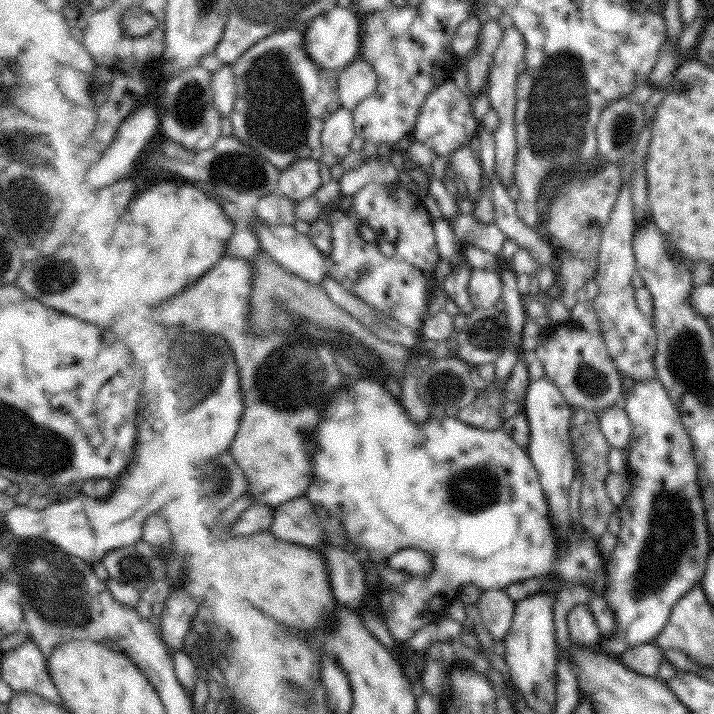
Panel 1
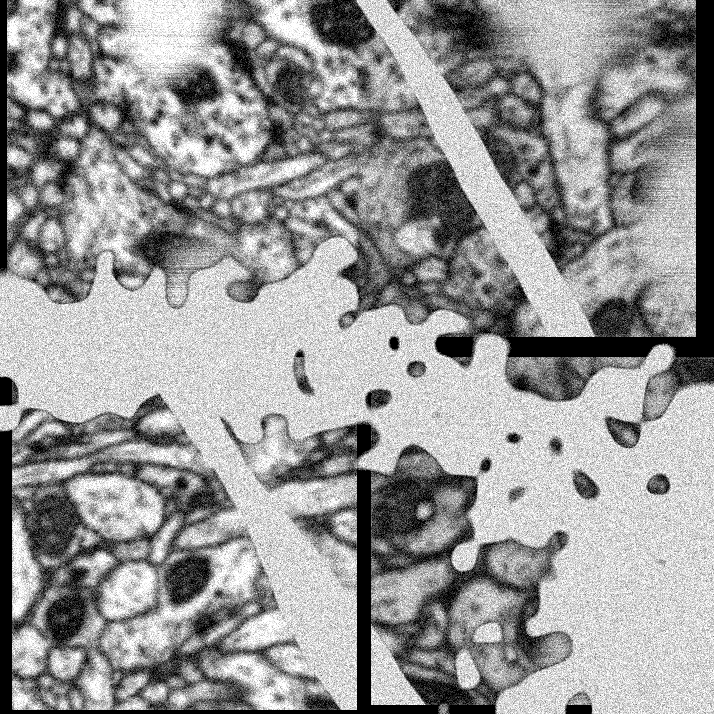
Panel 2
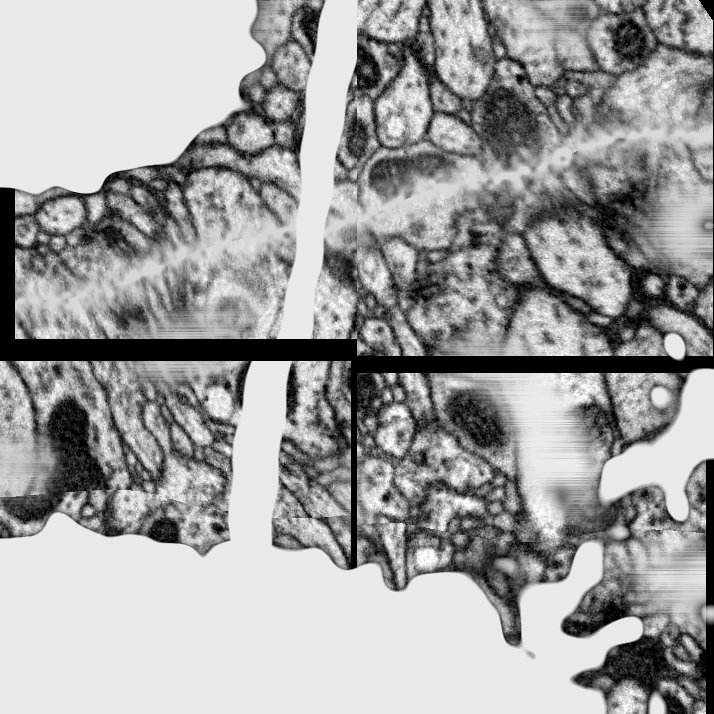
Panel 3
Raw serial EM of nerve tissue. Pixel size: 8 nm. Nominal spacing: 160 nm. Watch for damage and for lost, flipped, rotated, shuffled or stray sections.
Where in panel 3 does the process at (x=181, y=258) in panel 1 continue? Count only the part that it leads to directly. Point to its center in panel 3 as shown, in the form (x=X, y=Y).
(x=458, y=26)

